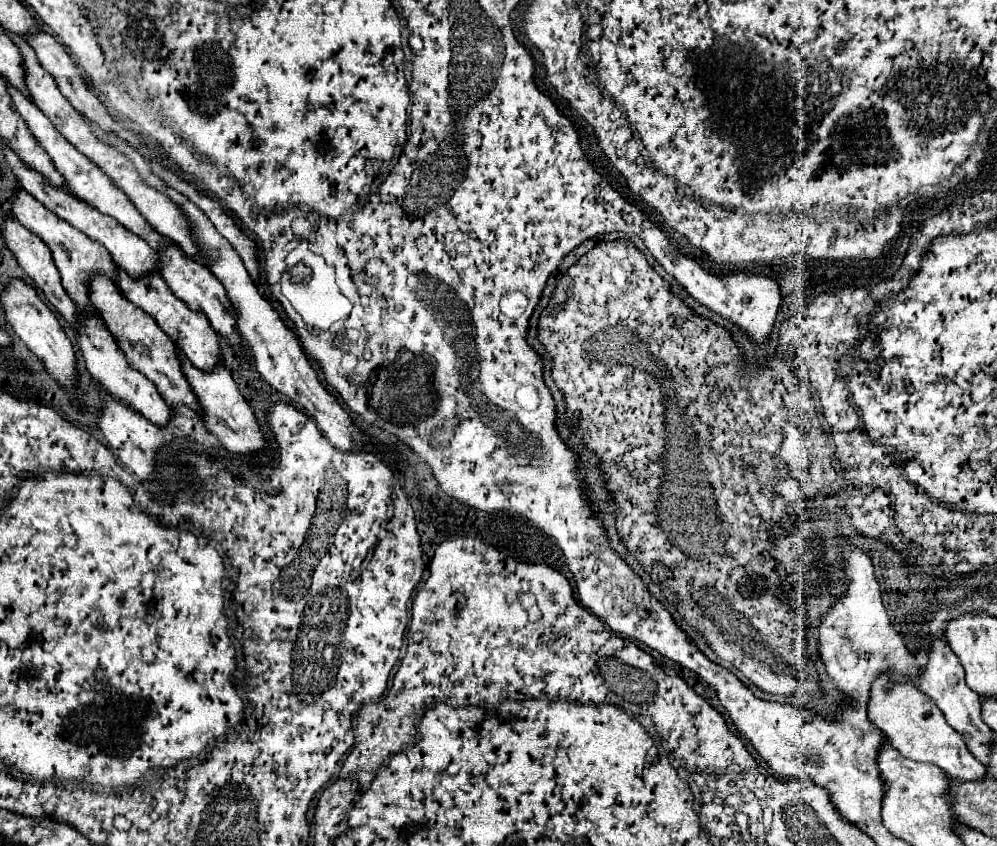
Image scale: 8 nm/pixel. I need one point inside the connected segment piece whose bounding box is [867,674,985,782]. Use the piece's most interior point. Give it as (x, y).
(916, 728)

